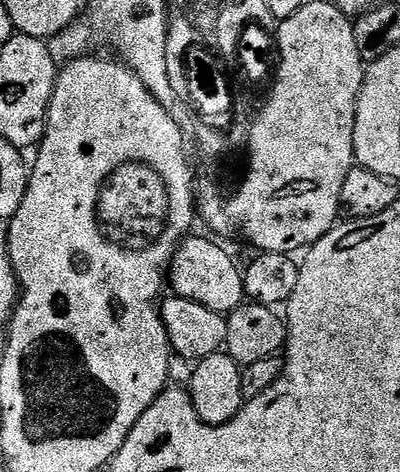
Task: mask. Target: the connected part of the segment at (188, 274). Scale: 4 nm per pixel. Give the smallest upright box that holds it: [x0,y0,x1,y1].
[169,234,245,314]

